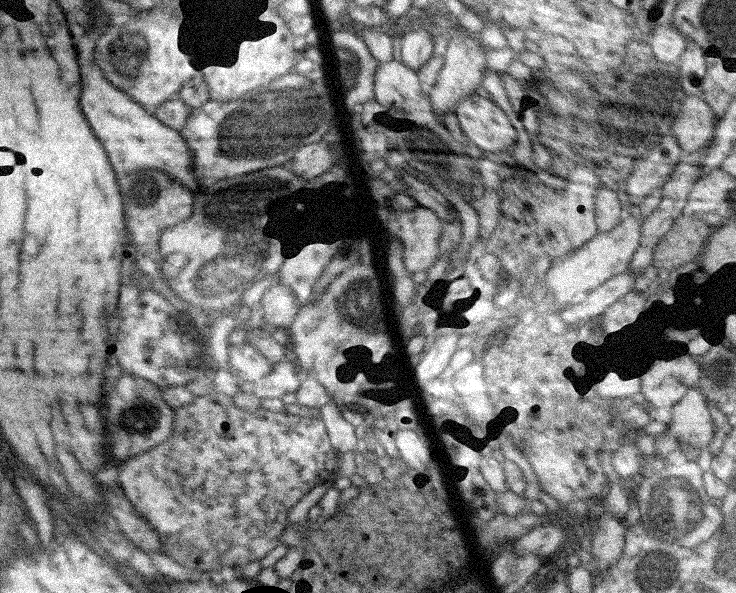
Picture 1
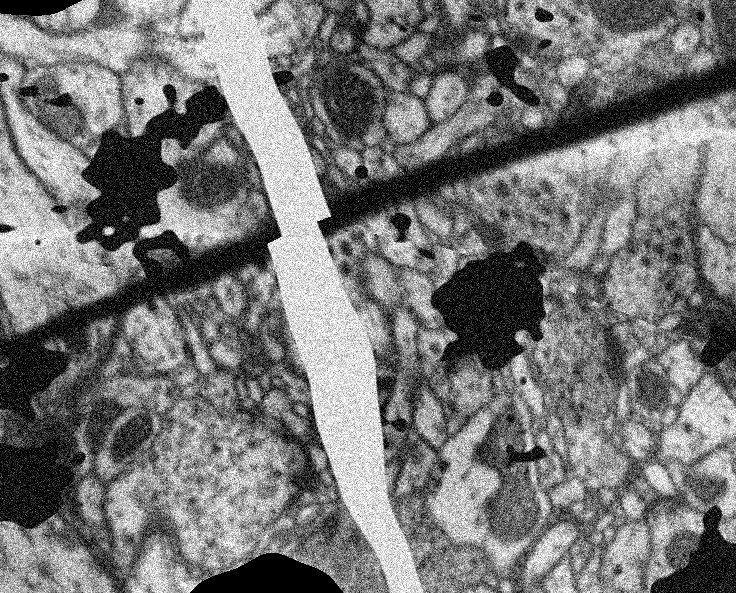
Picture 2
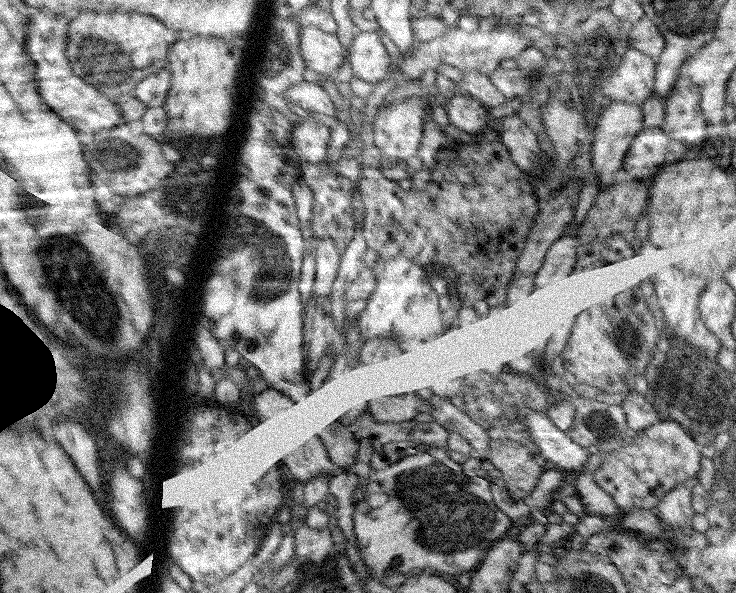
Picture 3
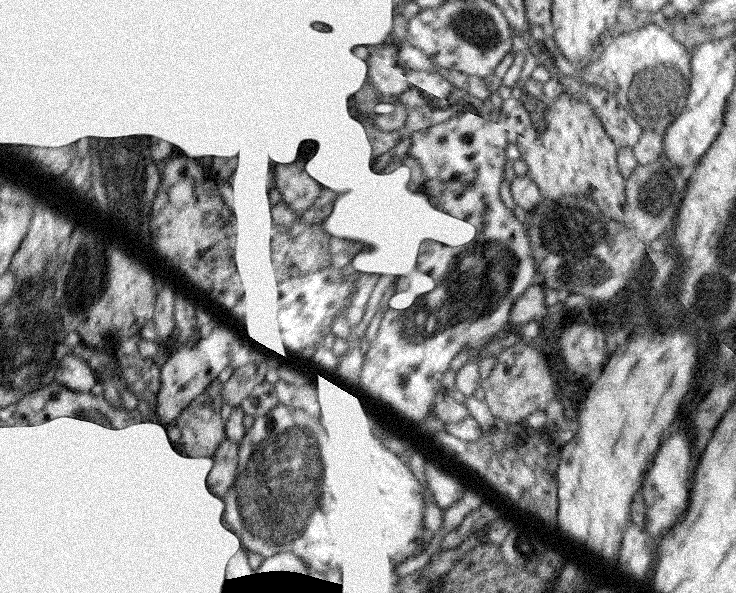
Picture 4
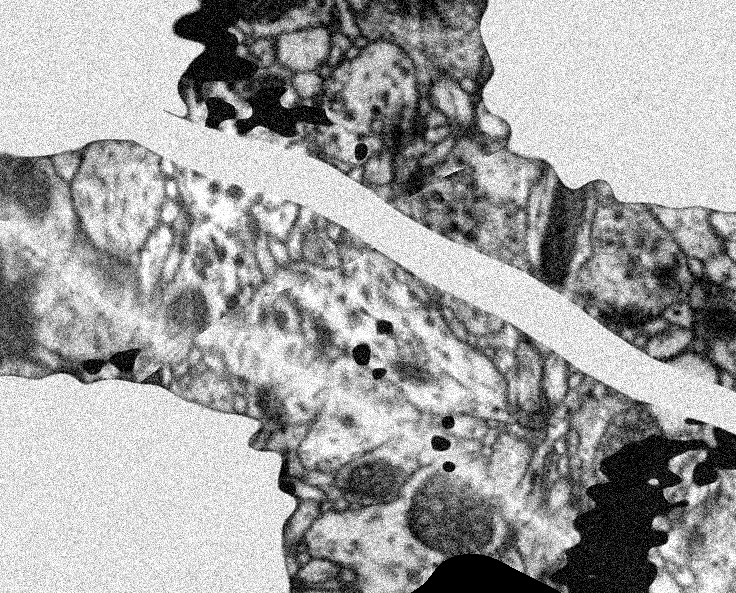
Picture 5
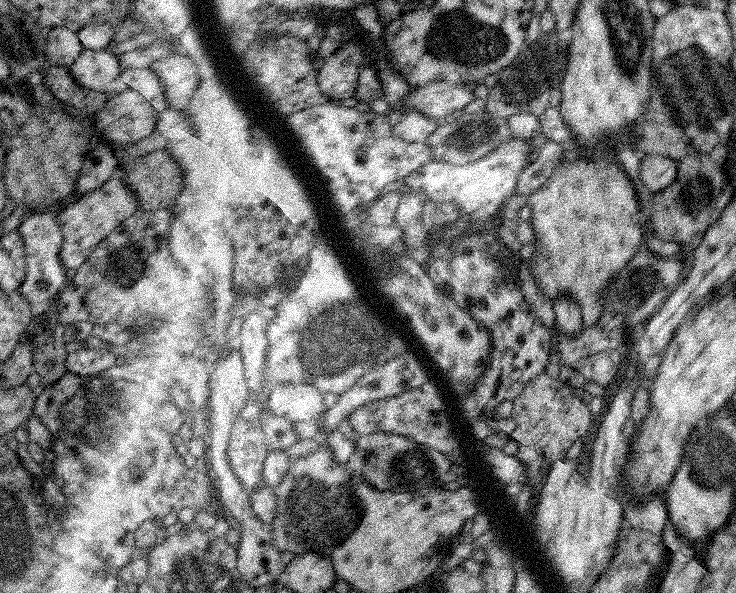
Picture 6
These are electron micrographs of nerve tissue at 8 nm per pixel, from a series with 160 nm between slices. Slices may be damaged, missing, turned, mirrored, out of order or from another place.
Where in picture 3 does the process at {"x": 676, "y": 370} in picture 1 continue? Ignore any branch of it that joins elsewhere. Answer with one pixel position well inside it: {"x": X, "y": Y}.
{"x": 639, "y": 412}

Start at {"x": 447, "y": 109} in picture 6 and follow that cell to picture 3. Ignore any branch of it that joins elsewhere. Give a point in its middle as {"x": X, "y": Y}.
{"x": 322, "y": 52}

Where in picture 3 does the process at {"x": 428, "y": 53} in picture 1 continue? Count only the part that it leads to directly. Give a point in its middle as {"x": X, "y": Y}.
{"x": 369, "y": 60}

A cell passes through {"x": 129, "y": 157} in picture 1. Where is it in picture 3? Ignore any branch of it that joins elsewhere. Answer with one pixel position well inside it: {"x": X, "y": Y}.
{"x": 81, "y": 105}

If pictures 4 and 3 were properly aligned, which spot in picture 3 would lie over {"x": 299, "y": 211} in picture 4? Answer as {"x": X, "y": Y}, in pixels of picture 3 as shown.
{"x": 389, "y": 171}

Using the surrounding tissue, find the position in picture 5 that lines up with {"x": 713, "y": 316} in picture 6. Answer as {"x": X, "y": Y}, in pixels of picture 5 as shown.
{"x": 16, "y": 339}

